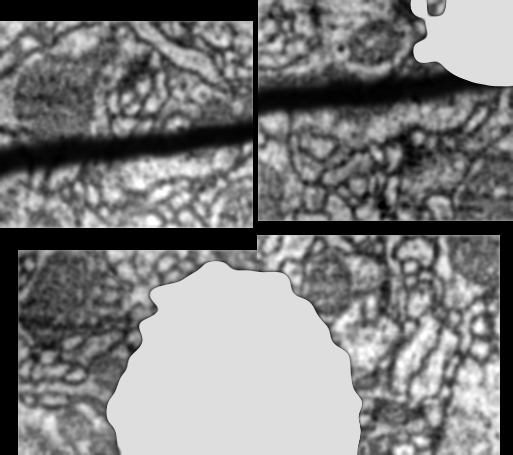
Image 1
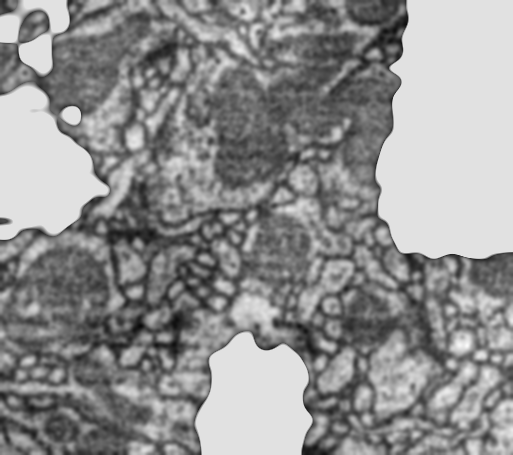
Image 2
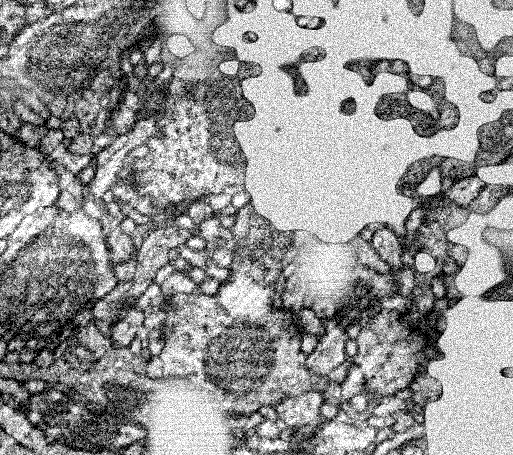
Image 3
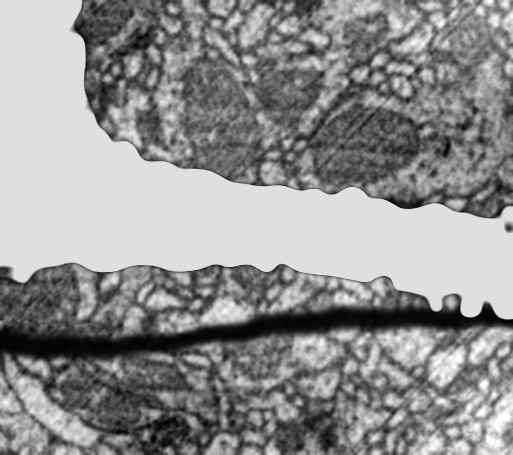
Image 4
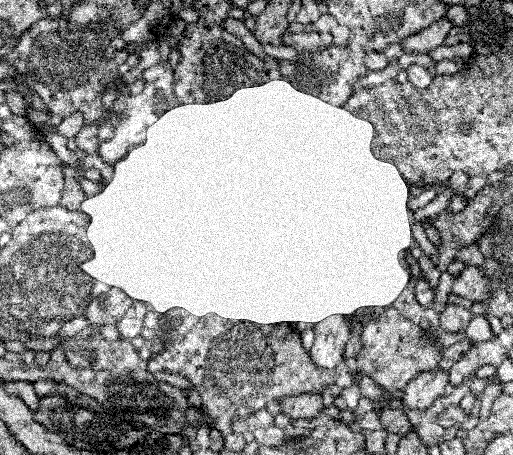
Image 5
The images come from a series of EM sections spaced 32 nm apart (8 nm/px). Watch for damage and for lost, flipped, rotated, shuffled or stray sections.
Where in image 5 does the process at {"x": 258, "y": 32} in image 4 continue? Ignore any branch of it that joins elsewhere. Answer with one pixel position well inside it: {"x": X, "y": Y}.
{"x": 272, "y": 24}

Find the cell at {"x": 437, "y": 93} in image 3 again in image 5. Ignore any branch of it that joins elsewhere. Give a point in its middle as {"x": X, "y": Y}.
{"x": 481, "y": 122}

